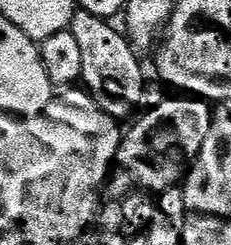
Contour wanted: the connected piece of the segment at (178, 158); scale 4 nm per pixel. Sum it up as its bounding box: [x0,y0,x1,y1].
[107,96,214,196]

